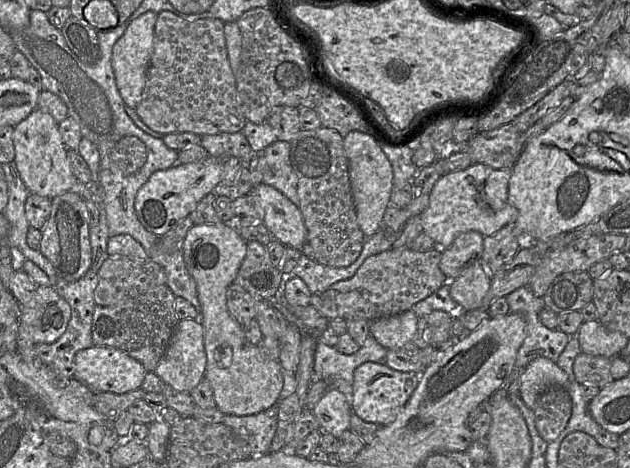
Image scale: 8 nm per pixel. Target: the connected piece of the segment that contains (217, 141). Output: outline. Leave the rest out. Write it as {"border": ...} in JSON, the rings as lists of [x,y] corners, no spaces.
{"border":[[[242,132],[202,135],[201,146],[208,151],[210,156],[216,158],[239,158],[242,161],[242,168],[249,168],[251,159],[257,154],[252,150]]]}

